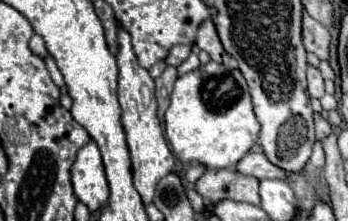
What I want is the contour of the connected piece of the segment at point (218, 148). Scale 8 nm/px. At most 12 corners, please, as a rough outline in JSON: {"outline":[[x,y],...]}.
{"outline":[[242,73],[176,79],[164,127],[180,163],[234,167],[260,131]]}

